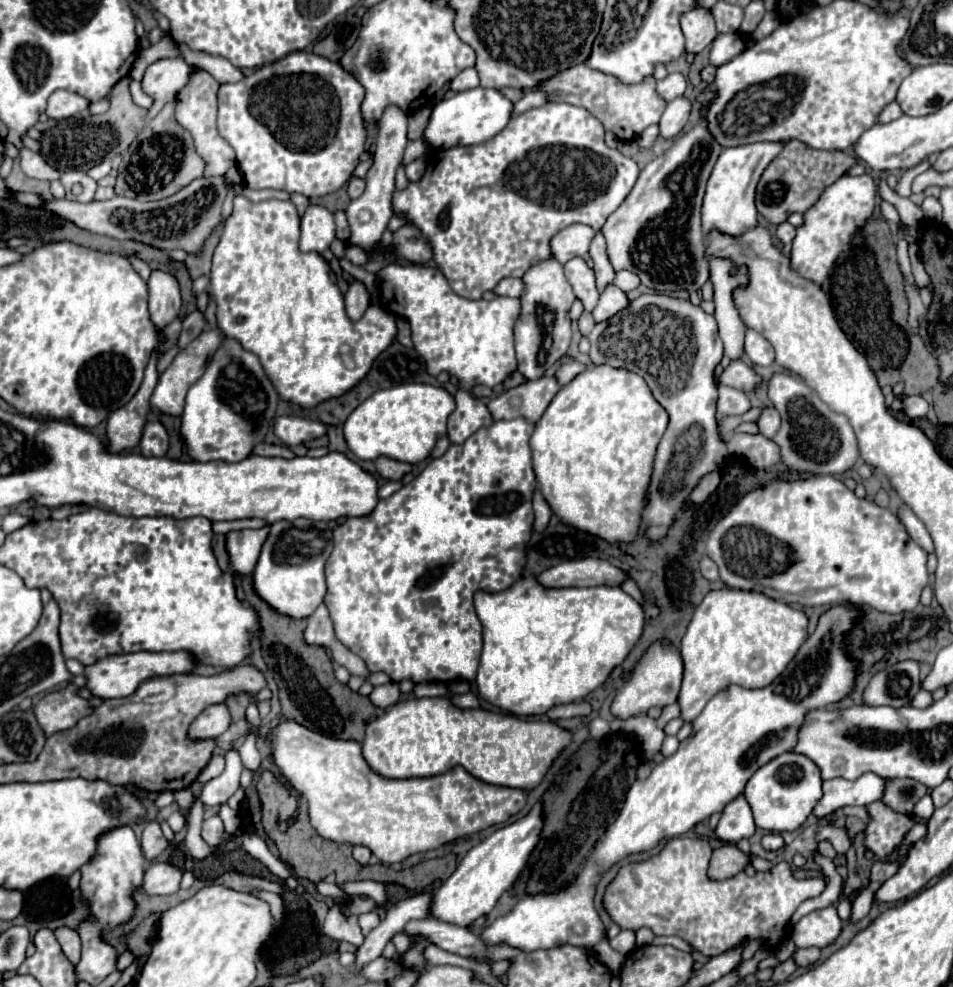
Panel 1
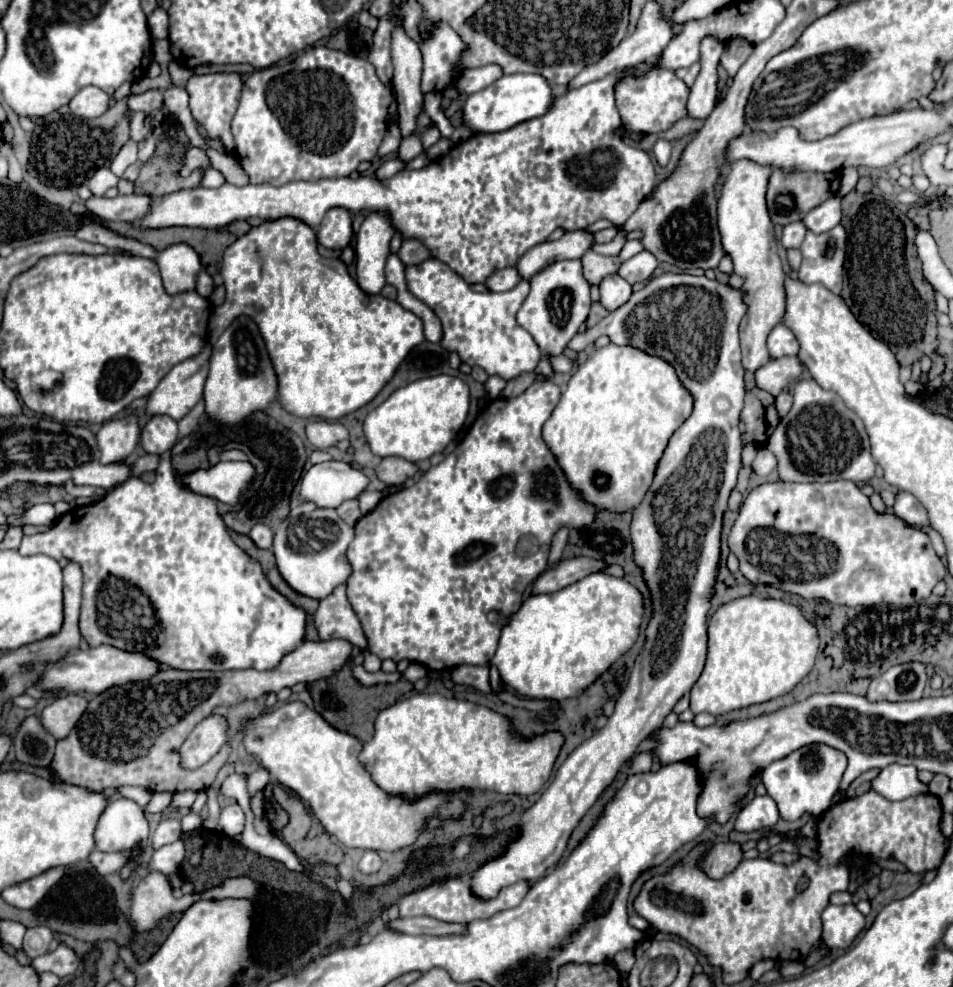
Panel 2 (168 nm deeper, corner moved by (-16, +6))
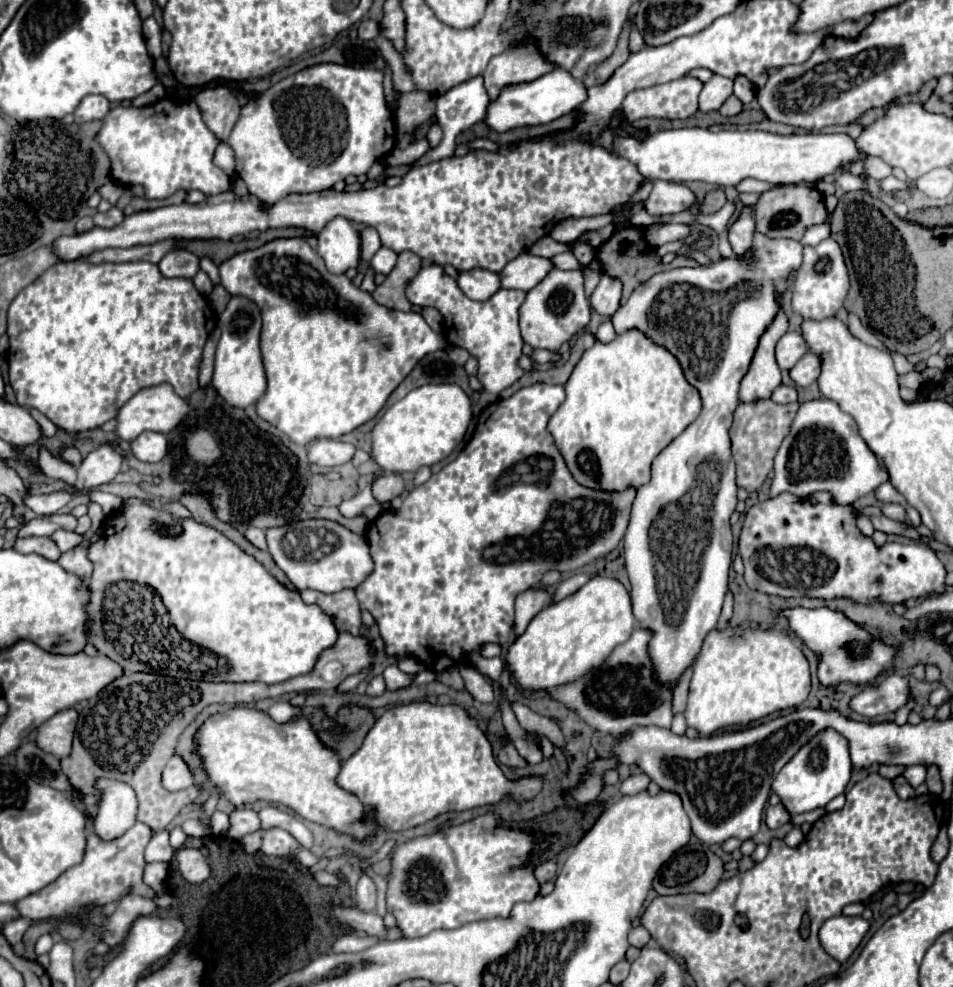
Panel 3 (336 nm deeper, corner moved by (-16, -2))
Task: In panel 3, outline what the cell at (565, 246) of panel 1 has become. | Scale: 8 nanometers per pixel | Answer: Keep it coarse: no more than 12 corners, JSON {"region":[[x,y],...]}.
{"region":[[520,254],[500,272],[502,288],[532,290],[554,268]]}

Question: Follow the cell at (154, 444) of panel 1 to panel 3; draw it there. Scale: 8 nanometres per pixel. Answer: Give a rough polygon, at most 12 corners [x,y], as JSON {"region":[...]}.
{"region":[[142,432],[132,442],[132,454],[142,462],[160,462],[168,438]]}

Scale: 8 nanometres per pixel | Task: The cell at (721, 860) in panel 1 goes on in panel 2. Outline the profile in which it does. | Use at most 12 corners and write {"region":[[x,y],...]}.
{"region":[[712,844],[702,866],[712,880],[724,878],[742,860],[740,844]]}

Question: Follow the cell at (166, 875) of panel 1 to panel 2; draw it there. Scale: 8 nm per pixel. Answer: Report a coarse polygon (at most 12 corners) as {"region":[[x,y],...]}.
{"region":[[150,872],[132,892],[130,926],[150,930],[184,912],[164,874]]}

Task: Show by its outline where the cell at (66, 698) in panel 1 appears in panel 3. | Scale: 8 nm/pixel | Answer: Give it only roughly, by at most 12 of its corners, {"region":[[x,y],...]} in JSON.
{"region":[[74,708],[38,728],[36,744],[58,758],[68,756],[78,722]]}

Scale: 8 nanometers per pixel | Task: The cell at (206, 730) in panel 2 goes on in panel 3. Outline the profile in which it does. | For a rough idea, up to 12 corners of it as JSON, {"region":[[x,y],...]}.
{"region":[[182,756],[170,758],[162,784],[170,792],[194,784]]}

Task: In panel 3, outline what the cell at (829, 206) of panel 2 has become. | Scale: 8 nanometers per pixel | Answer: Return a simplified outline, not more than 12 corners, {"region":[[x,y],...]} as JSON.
{"region":[[830,222],[808,228],[800,242],[816,246],[830,238]]}

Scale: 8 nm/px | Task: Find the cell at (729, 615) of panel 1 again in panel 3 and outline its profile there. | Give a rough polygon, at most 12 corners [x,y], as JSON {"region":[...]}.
{"region":[[776,628],[712,630],[686,722],[702,736],[794,708],[810,664]]}

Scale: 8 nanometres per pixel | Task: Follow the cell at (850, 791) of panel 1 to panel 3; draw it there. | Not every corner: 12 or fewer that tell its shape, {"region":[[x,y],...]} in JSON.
{"region":[[910,766],[902,772],[908,784],[916,788],[926,778],[924,766]]}

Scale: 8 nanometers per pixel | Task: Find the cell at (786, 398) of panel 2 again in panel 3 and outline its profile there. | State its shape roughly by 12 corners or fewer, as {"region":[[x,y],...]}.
{"region":[[778,386],[772,392],[776,404],[790,404],[796,398],[794,386]]}

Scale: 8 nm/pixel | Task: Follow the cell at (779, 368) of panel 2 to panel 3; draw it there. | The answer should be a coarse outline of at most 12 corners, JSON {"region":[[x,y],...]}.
{"region":[[808,352],[790,370],[796,386],[810,386],[820,360]]}

